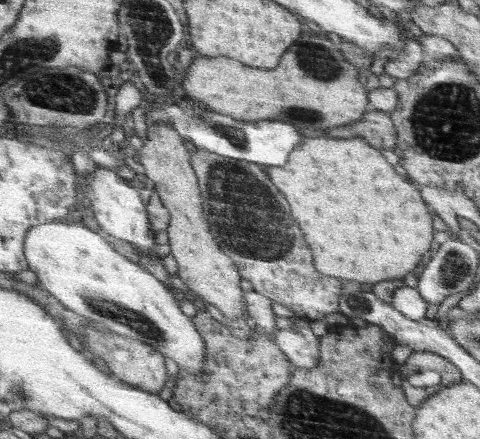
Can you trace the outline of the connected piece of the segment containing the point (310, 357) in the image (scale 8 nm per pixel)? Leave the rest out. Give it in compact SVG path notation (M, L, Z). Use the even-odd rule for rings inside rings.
M295 315L291 321L295 323L290 330L276 329L273 338L296 367L315 367L319 361L318 337L310 329L310 322L306 318Z

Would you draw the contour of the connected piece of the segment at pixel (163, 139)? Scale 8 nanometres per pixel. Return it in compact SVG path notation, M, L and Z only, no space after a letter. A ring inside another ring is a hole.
M159 122L150 126L148 140L140 149L146 176L155 181L156 192L159 193L172 213L171 225L168 227L169 245L172 254L177 259L179 274L183 282L194 290L201 298L216 306L229 318L251 320L247 314L240 288L241 273L230 258L217 243L213 234L213 223L205 216L205 197L202 195L202 185L197 169L193 165L193 153L185 144L185 137L177 131L171 122Z

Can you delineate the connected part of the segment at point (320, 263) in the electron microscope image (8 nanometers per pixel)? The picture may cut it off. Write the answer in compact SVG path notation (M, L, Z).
M304 138L300 146L290 152L286 164L280 168L269 166L268 172L274 176L272 184L278 184L278 188L290 196L290 204L294 204L292 216L298 220L300 230L306 232L306 242L312 248L318 272L342 281L355 280L369 288L385 280L404 279L432 244L432 216L418 190L402 180L390 162L363 138Z

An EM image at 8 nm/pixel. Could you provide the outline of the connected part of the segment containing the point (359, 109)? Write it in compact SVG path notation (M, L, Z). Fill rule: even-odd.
M304 33L302 40L286 52L286 61L278 63L271 69L254 68L250 65L242 64L232 58L212 58L205 55L197 57L183 71L184 79L181 88L190 96L192 102L207 106L212 111L233 116L236 120L246 120L246 122L258 122L262 119L282 118L296 128L308 128L314 130L318 136L322 130L336 127L344 127L345 124L356 123L357 120L364 119L364 116L372 110L368 108L369 100L366 98L366 86L358 82L358 70L354 64L347 60L342 54L340 46L335 44L334 37L326 33Z

